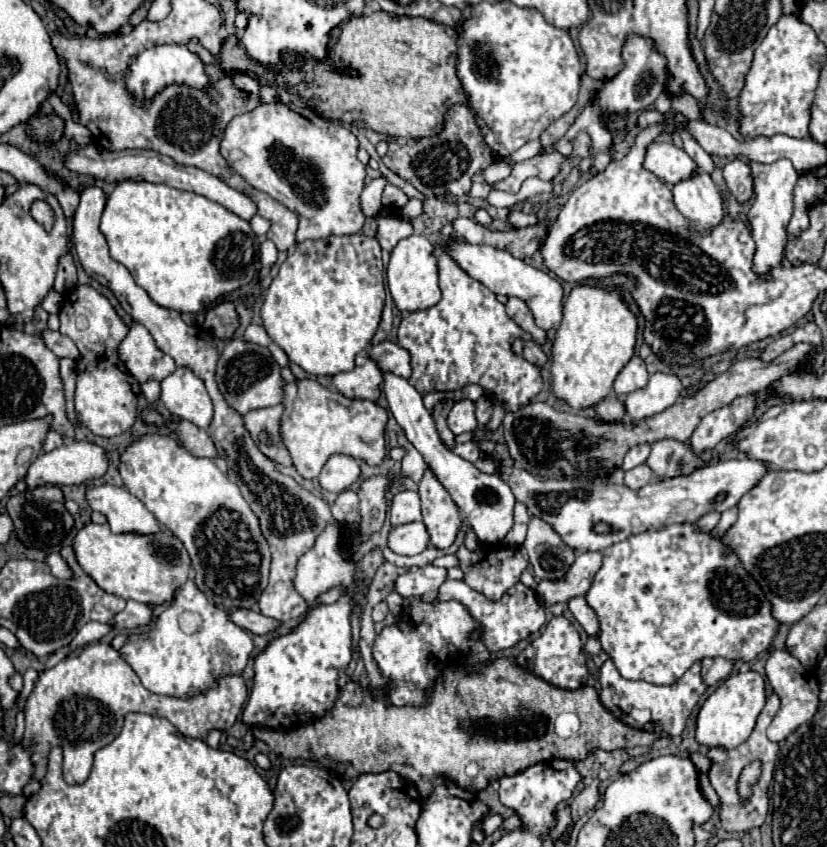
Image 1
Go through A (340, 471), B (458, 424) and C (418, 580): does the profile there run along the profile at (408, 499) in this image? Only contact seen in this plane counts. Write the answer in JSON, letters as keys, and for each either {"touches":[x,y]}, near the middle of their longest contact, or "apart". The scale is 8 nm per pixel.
{"A":"apart","B":"apart","C":"apart"}

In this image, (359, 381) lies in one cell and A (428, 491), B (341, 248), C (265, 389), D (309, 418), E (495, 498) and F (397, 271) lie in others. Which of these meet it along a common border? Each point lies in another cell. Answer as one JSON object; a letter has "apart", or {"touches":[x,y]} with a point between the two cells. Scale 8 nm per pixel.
{"A":"apart","B":{"touches":[353,364]},"C":"apart","D":{"touches":[352,398]},"E":{"touches":[383,380]},"F":"apart"}

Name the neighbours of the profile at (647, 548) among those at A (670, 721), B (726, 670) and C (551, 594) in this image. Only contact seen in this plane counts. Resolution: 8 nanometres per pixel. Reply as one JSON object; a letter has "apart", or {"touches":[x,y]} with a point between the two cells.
{"A":{"touches":[648,681]},"B":{"touches":[718,656]},"C":{"touches":[594,574]}}

